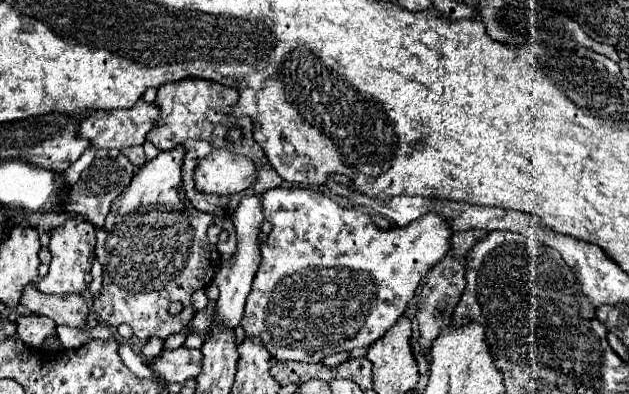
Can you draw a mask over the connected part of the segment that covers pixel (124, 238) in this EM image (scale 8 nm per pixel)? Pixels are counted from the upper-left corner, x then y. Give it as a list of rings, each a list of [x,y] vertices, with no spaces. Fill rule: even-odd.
[[[176,147],[176,151],[158,153],[156,159],[144,163],[138,169],[138,173],[132,177],[126,191],[112,203],[104,229],[96,233],[94,253],[96,253],[96,259],[102,263],[104,275],[102,275],[102,289],[98,297],[94,299],[92,309],[108,327],[116,329],[122,323],[128,323],[134,329],[134,335],[138,339],[150,339],[150,337],[166,339],[168,335],[182,331],[196,315],[196,309],[192,307],[192,293],[208,287],[214,279],[214,273],[222,265],[216,247],[210,245],[206,237],[206,229],[214,221],[212,215],[204,215],[196,211],[188,203],[186,195],[180,193],[182,191],[182,183],[180,183],[182,157],[184,157],[184,151]],[[172,301],[184,303],[184,311],[180,315],[168,313],[168,305]]]

